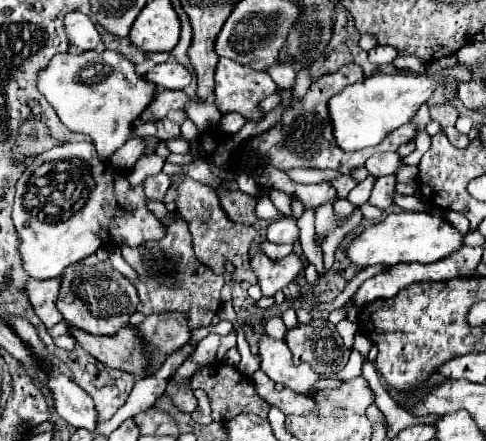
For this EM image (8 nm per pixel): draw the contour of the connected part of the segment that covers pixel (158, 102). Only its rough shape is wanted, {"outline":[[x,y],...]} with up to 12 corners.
{"outline":[[158,90],[144,122],[166,118],[170,110],[186,108],[188,96],[180,90]]}

